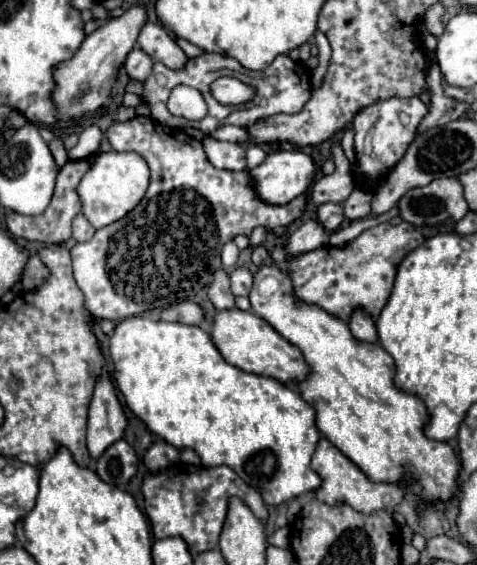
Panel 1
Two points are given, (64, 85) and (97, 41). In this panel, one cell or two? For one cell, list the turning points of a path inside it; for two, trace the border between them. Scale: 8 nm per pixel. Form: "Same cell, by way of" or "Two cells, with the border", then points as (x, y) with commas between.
Same cell, by way of (77, 62)

